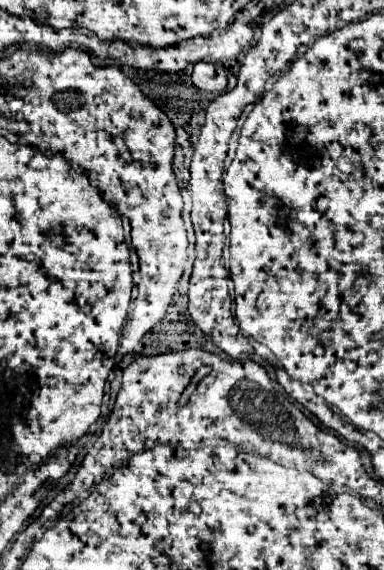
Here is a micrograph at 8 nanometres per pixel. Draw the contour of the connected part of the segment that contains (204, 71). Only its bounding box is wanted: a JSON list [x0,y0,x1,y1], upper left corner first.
[193,62,227,92]

